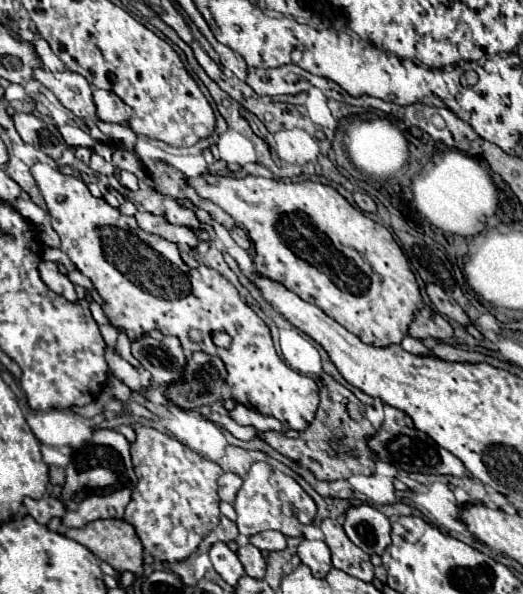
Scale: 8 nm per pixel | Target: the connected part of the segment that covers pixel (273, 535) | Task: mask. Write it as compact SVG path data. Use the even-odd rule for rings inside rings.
M267 530L267 532L259 532L257 536L251 536L249 542L253 546L257 546L259 550L285 550L285 536L277 530Z

